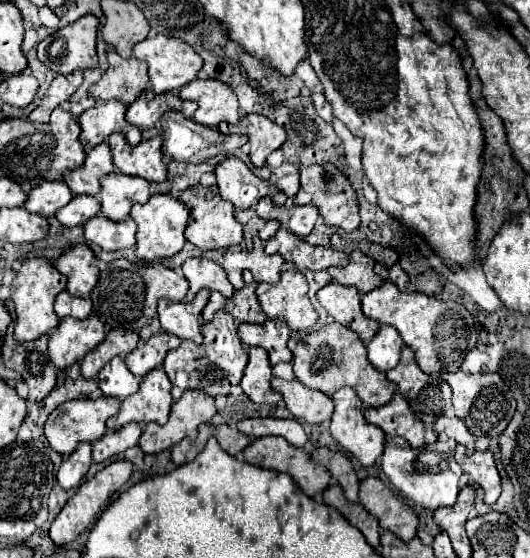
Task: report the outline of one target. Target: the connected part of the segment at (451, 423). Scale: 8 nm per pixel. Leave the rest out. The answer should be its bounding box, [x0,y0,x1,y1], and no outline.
[434,416,468,438]

